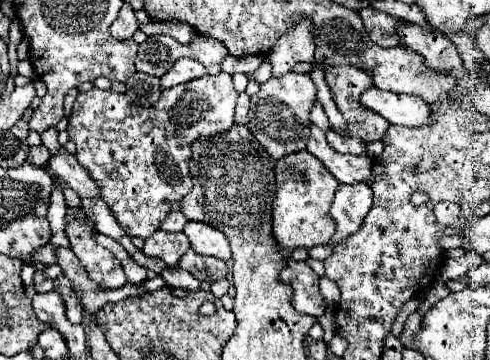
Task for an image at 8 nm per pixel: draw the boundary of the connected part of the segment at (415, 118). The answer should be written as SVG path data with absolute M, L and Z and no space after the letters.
M371 87L361 95L361 103L367 109L373 109L381 117L385 117L391 125L425 127L435 123L431 105L417 95L399 95Z

